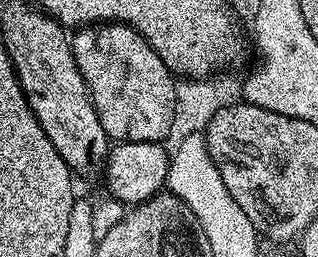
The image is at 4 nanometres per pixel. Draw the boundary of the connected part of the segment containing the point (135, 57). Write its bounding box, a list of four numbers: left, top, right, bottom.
[70,22,177,142]

